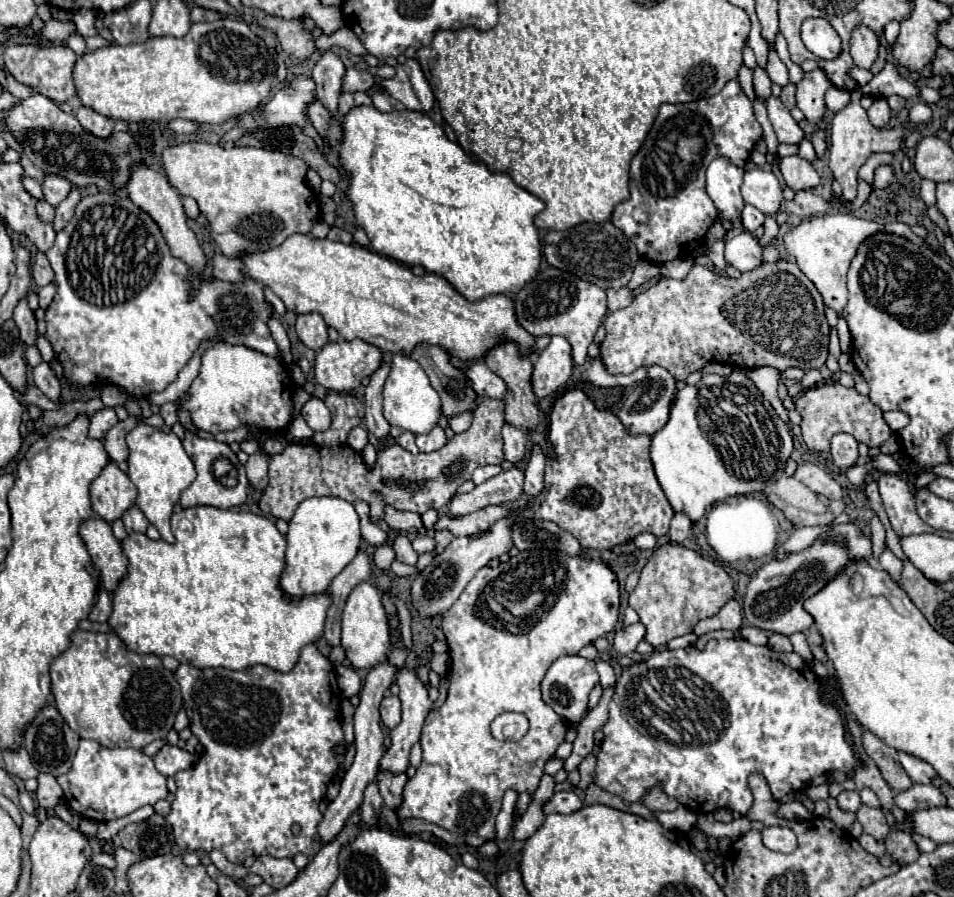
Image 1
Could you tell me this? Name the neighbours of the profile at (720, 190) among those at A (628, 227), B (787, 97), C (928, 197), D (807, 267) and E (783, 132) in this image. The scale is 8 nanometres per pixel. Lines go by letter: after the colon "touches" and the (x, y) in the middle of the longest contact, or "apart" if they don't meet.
A: touches (705, 180)
B: apart
C: apart
D: apart
E: apart

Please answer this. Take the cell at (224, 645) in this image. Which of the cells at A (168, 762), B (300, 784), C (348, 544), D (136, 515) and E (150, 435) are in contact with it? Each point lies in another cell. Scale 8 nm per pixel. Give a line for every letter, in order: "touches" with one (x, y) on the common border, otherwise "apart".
A: apart
B: touches (250, 666)
C: touches (282, 574)
D: touches (136, 532)
E: touches (171, 532)

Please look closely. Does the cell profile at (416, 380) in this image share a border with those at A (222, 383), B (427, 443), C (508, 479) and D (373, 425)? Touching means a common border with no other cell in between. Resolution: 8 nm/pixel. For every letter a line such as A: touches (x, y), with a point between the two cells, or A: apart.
A: apart
B: touches (426, 433)
C: apart
D: touches (382, 394)

